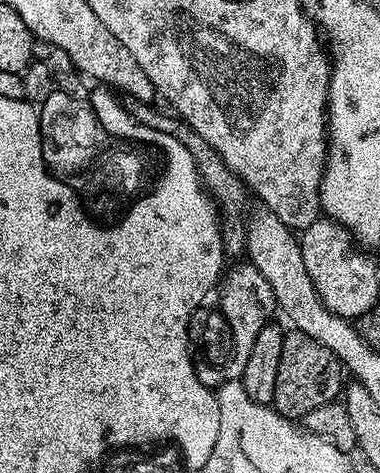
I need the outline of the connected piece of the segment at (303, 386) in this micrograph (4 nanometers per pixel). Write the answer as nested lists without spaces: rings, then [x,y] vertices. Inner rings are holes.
[[[290,328],[284,333],[284,348],[280,352],[280,368],[276,368],[276,392],[273,407],[291,420],[304,420],[308,412],[316,412],[320,404],[335,401],[343,393],[344,367],[332,348],[324,348],[312,336]]]

